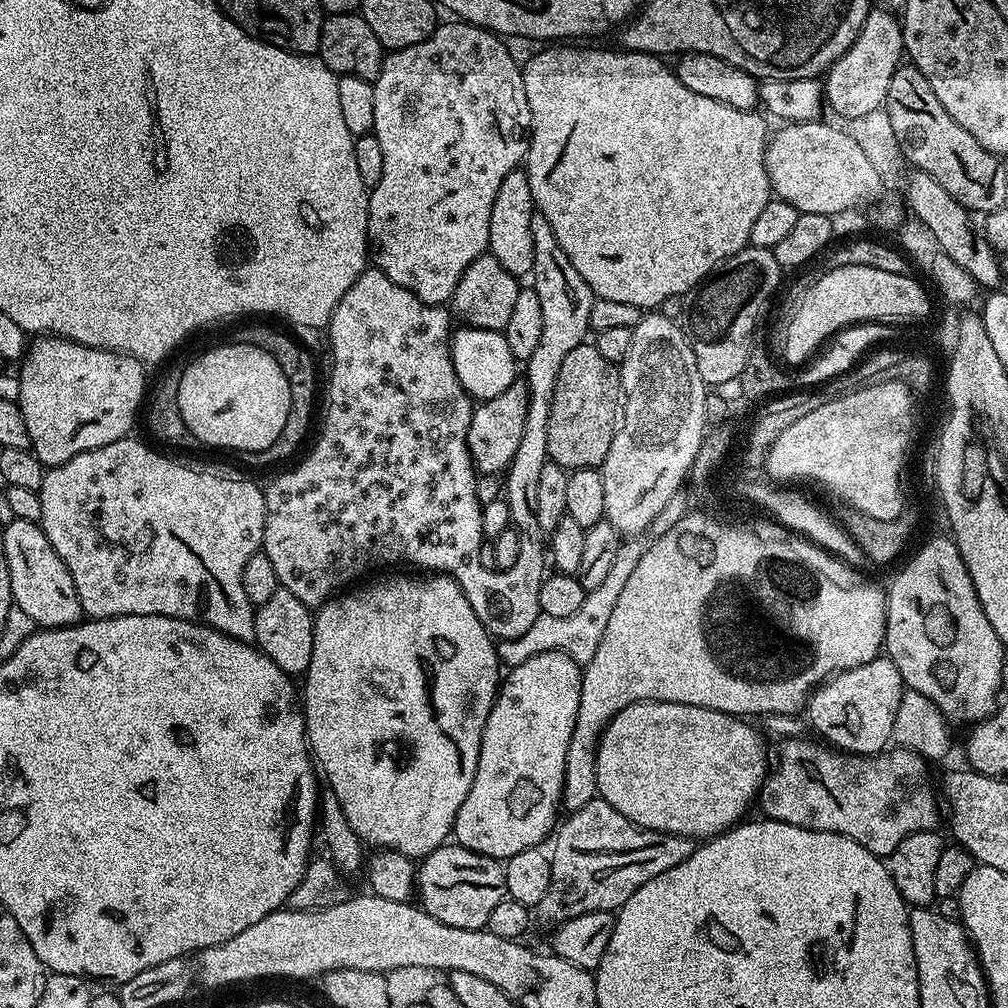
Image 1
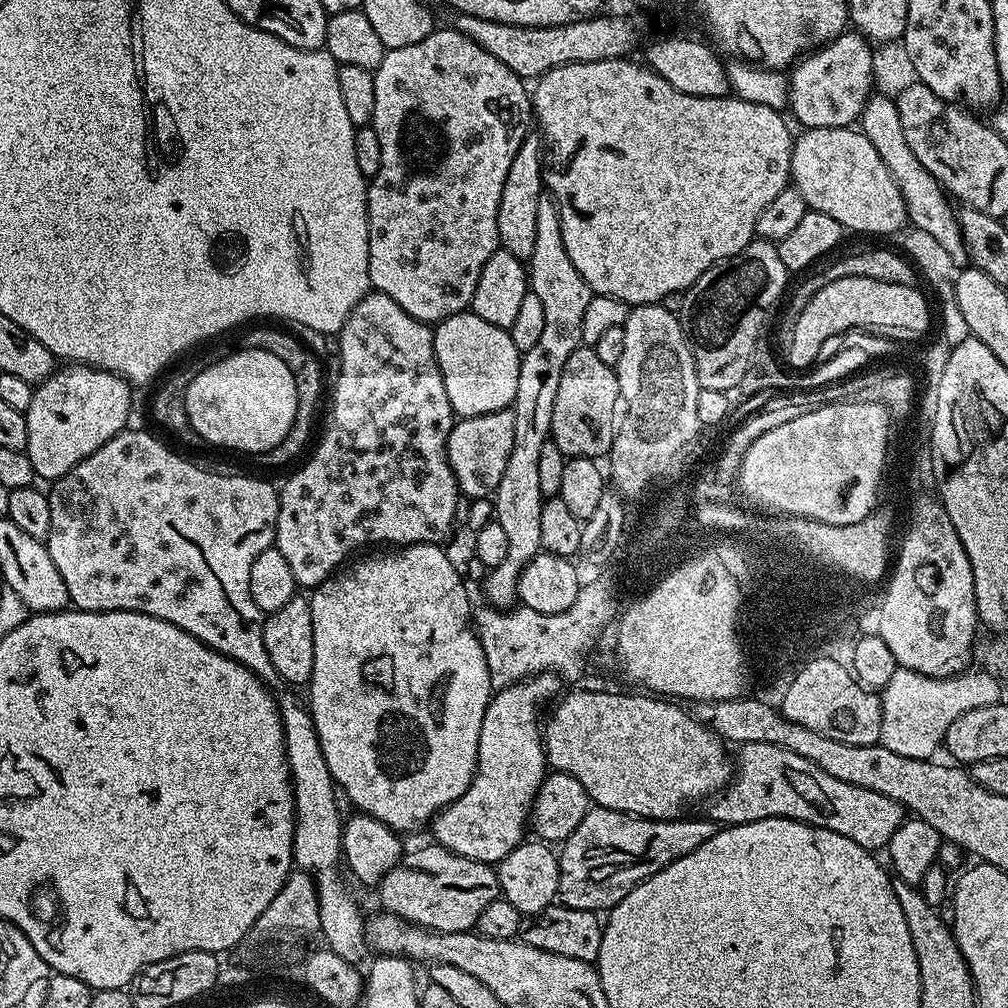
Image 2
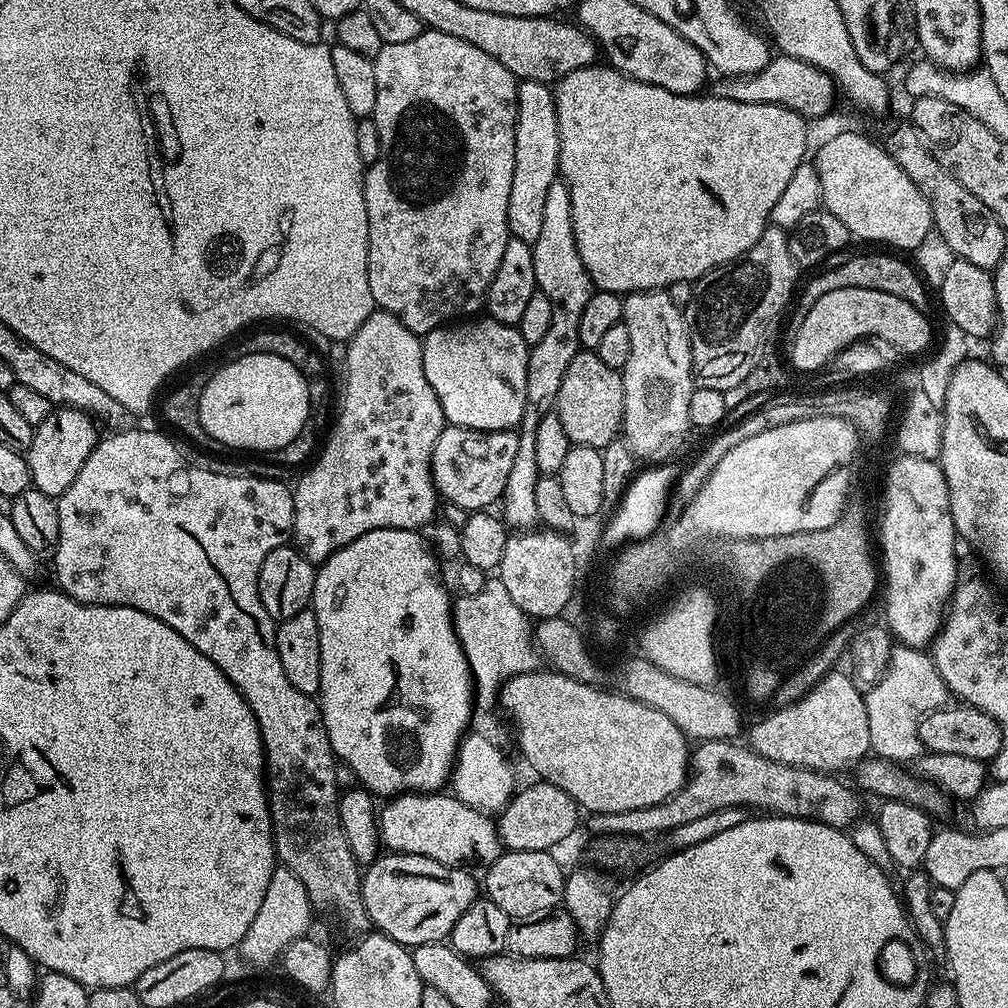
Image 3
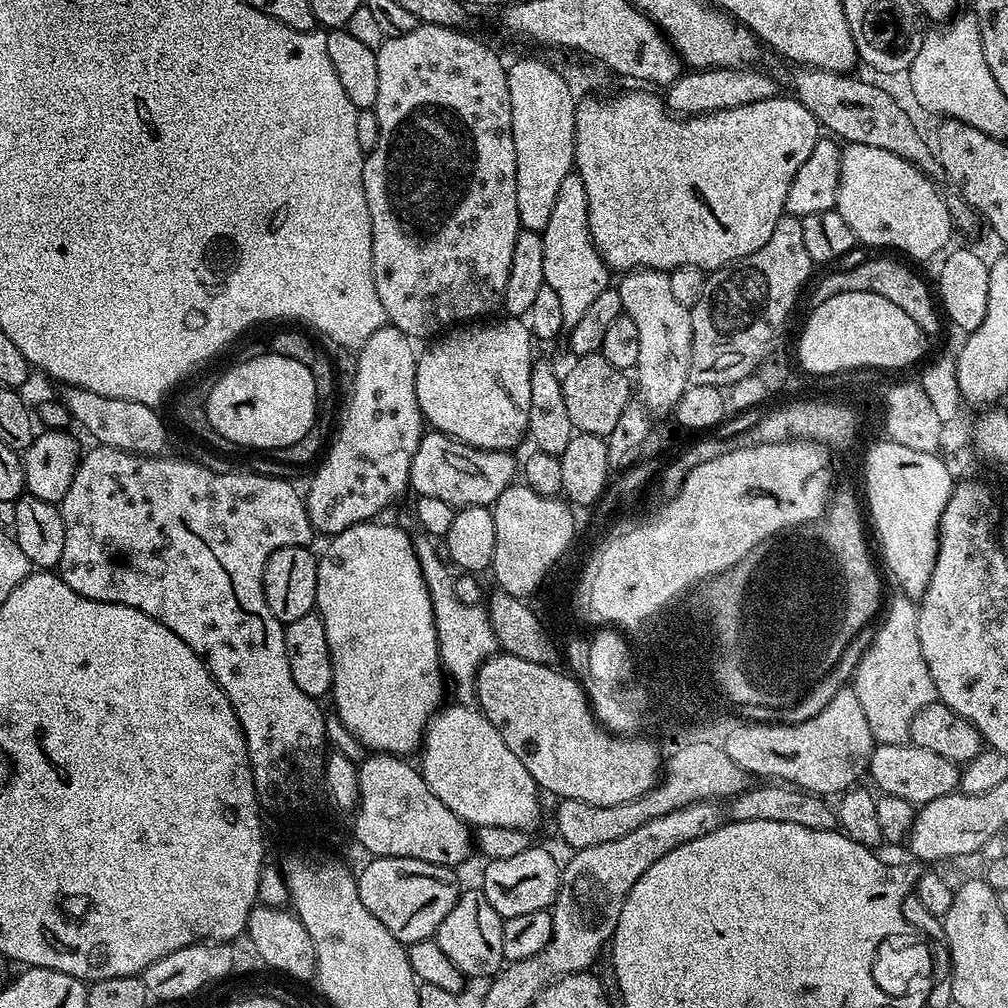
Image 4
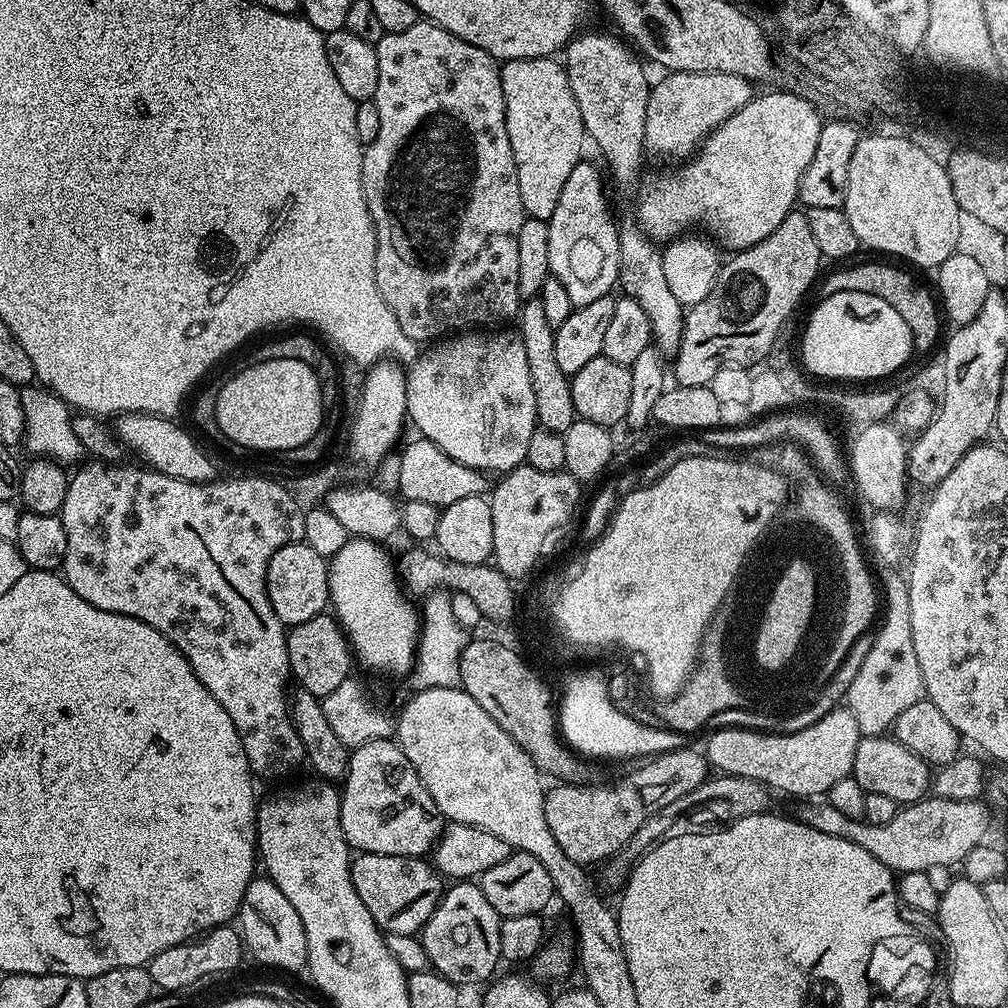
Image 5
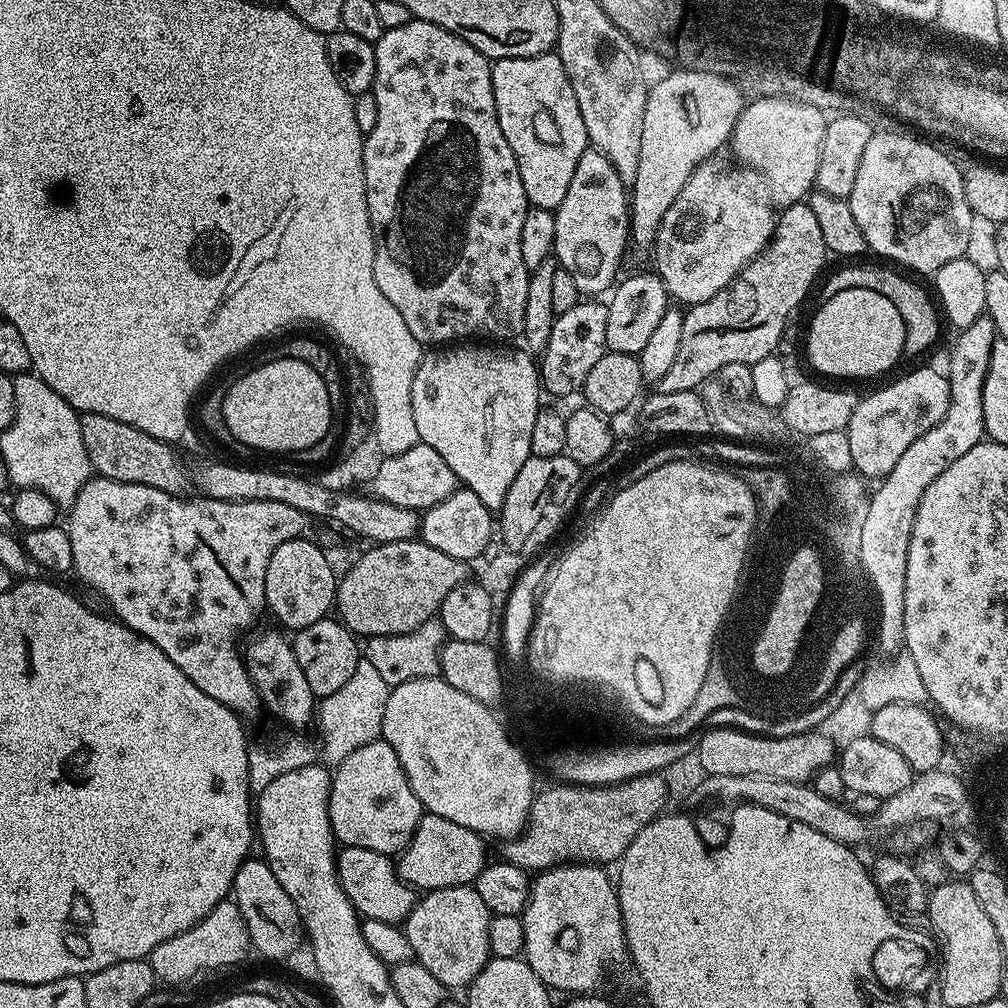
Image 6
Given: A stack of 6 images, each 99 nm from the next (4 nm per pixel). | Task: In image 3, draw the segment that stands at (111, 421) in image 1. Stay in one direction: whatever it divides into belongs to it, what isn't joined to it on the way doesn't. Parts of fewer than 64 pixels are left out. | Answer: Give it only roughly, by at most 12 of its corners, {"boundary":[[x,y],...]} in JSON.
{"boundary":[[57,407],[35,425],[31,487],[59,498],[94,450],[97,421]]}

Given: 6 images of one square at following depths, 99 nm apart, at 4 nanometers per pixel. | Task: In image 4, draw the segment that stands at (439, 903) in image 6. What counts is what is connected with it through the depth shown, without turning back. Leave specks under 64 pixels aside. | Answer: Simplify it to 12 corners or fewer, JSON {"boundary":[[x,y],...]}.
{"boundary":[[464,890],[434,939],[465,978],[506,964],[504,920]]}

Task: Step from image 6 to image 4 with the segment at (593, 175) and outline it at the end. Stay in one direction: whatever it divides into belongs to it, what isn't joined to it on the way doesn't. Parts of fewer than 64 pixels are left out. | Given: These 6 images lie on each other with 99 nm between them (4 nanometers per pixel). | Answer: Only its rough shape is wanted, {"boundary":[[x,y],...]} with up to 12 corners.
{"boundary":[[566,174],[542,235],[544,283],[570,330],[610,286],[586,190]]}

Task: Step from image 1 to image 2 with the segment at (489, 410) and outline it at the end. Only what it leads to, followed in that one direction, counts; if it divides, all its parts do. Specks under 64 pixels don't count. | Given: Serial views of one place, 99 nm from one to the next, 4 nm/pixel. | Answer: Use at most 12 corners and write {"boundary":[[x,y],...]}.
{"boundary":[[503,408],[457,419],[448,464],[459,491],[480,500],[499,489],[514,450]]}

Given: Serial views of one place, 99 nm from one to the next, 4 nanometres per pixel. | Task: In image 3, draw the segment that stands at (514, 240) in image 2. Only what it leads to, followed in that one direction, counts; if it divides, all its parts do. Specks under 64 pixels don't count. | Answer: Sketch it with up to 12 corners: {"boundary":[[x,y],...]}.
{"boundary":[[519,81],[508,235],[538,242],[558,179],[553,89]]}

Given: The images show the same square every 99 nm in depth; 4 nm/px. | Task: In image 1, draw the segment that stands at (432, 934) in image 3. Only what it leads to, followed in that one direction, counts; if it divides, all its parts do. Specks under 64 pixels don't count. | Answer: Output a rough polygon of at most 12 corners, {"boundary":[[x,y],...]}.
{"boundary":[[445,843],[418,864],[418,904],[484,928],[508,896],[501,861]]}

